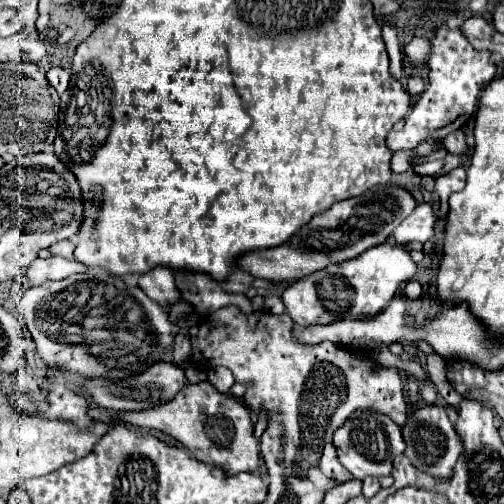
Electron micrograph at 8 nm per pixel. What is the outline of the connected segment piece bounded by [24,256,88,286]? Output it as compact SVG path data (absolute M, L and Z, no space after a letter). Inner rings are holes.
M52 256L48 260L38 258L28 268L24 280L30 282L32 286L40 286L46 280L64 280L64 278L68 278L72 274L86 272L86 270L88 270L88 266L84 266L84 264L76 262L76 260L66 260L66 258L60 258L60 256Z

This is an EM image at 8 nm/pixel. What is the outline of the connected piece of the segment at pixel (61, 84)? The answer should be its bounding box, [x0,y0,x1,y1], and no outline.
[46,68,70,94]

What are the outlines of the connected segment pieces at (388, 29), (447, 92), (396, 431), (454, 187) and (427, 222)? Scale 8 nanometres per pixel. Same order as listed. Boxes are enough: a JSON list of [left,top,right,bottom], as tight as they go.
[[382,24,402,80],[386,26,496,152],[332,410,404,480],[436,168,466,200],[394,206,436,244]]

